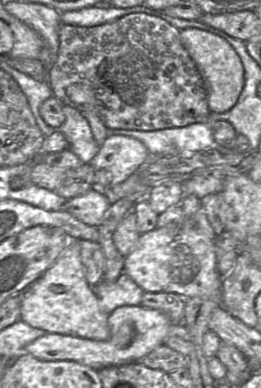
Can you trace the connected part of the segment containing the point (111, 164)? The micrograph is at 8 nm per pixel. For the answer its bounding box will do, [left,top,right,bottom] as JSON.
[89,135,150,189]

